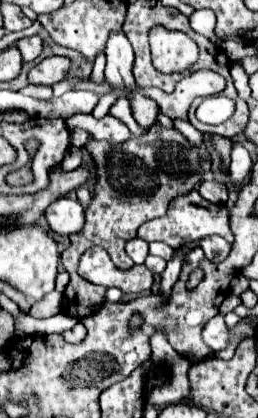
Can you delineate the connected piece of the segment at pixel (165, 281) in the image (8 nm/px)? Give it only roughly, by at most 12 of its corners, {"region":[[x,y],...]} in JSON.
{"region":[[186,246],[176,250],[160,274],[158,296],[168,300],[178,280]]}

